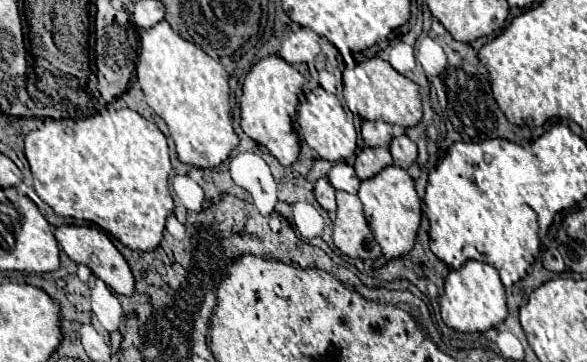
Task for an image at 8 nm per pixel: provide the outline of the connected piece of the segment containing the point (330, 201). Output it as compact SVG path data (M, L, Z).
M318 179L316 187L314 187L314 197L320 203L322 209L326 209L328 213L332 213L336 209L336 199L334 199L336 189L330 185L328 179Z

